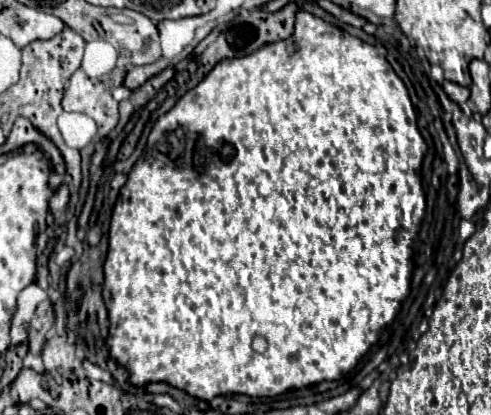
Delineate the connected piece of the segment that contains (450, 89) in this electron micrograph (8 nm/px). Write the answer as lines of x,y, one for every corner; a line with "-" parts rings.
444,81
442,87
444,87
446,95
448,95
452,101
456,101
456,103
464,103
464,101
468,101
468,97
470,97
470,89
468,89
468,87
462,87
462,85
458,85
458,83

